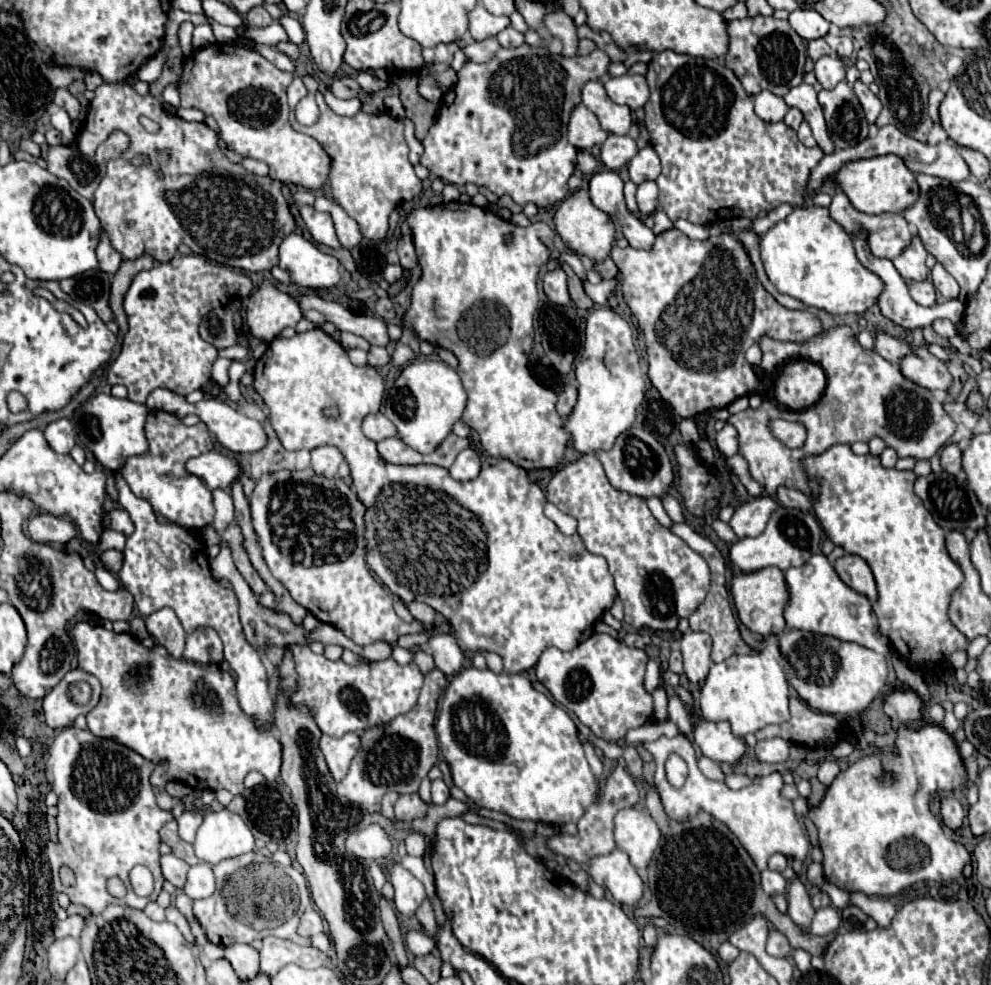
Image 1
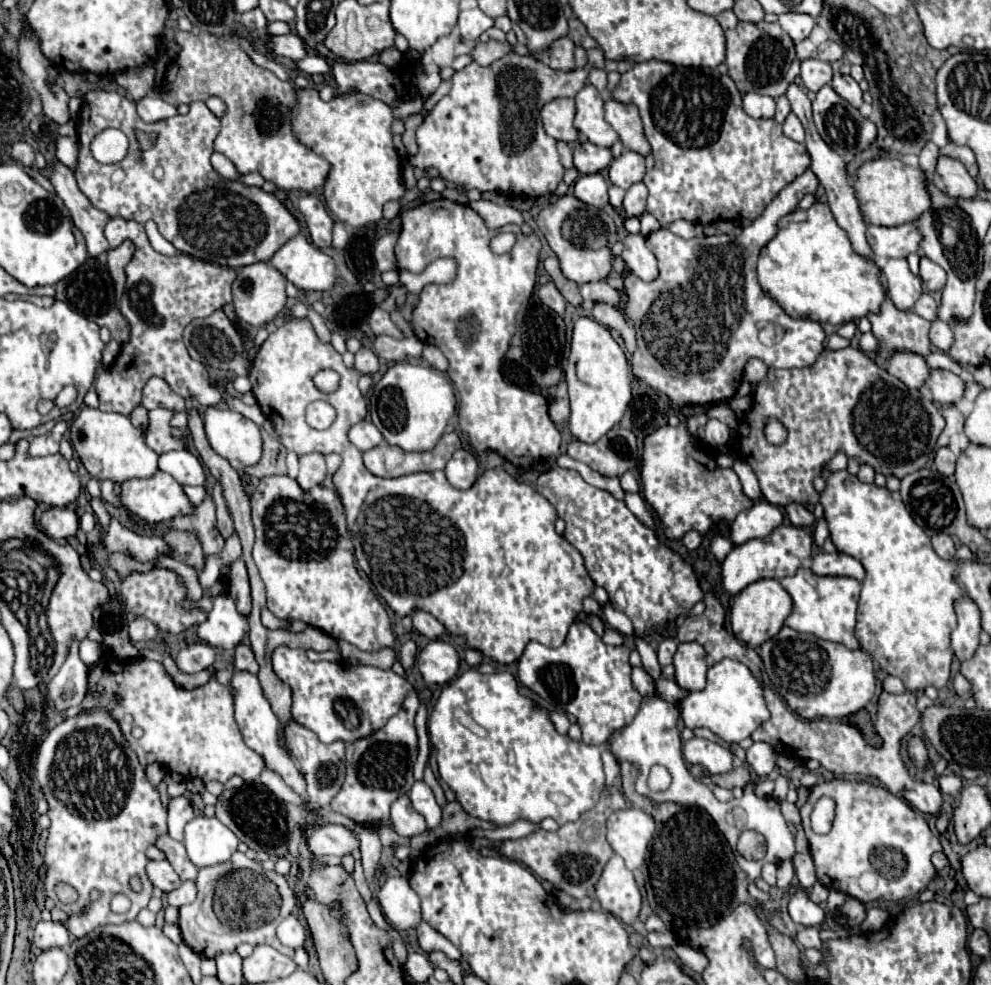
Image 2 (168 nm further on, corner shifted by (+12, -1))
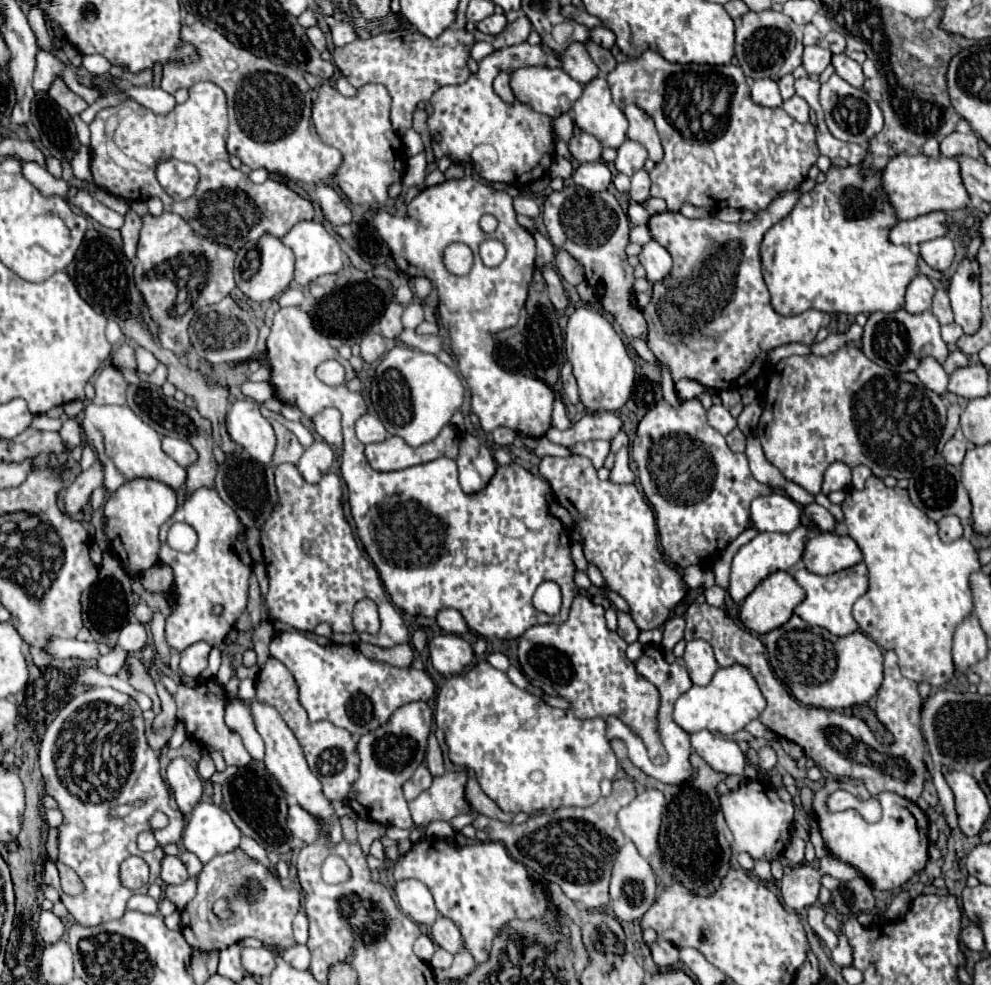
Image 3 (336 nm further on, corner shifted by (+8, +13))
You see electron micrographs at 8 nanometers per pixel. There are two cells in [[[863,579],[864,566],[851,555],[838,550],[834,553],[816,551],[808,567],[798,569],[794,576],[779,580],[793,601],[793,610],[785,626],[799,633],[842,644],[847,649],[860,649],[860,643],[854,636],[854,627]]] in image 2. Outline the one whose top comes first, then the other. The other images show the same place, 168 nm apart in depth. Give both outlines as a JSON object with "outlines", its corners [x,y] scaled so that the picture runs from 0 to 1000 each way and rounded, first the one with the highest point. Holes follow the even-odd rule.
{"outlines":[[[[846,558],[842,561],[823,559],[816,576],[823,584],[860,586],[866,591],[871,591],[873,588],[873,578],[870,572],[859,563],[854,563]]],[[[812,576],[805,578],[801,585],[786,589],[800,610],[800,619],[792,636],[806,643],[822,645],[834,651],[850,654],[855,659],[868,659],[862,646],[865,615],[870,593],[860,586],[828,585]]]]}

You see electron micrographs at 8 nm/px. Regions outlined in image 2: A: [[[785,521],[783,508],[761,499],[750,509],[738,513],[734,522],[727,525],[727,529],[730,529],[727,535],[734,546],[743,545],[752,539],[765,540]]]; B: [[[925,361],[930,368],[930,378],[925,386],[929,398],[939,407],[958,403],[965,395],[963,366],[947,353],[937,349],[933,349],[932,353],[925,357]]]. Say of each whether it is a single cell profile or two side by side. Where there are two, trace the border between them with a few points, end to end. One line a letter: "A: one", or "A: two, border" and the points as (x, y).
A: one
B: two, border (930, 370), (932, 368), (946, 369), (961, 376)

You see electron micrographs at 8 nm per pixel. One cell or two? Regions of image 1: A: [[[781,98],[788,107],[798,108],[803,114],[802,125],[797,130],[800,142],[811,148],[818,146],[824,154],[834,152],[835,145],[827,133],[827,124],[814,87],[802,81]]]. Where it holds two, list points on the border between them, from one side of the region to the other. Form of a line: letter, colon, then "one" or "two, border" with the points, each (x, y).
A: two, border (803, 121), (809, 126), (817, 145)

